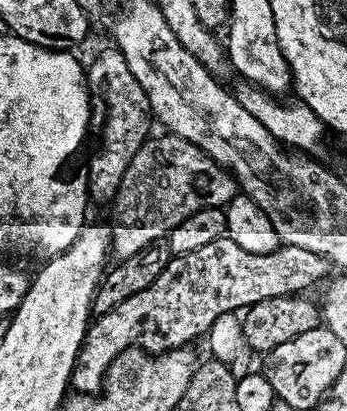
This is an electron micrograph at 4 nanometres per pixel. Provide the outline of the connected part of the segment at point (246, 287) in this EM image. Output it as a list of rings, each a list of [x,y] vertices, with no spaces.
[[[227,237],[210,241],[210,245],[202,245],[202,249],[194,249],[194,253],[172,255],[158,273],[154,285],[142,289],[142,293],[134,293],[122,305],[110,309],[110,313],[97,315],[88,324],[88,332],[80,344],[80,354],[76,356],[76,364],[72,370],[70,387],[73,392],[82,395],[95,395],[104,385],[104,375],[108,367],[123,351],[139,349],[150,355],[159,355],[161,351],[175,351],[177,347],[191,344],[191,339],[207,336],[208,327],[220,315],[239,312],[241,309],[253,307],[258,301],[277,299],[283,295],[304,293],[311,283],[316,283],[330,271],[328,260],[310,249],[302,249],[302,245],[284,243],[277,245],[268,253],[250,253],[242,249]]]

